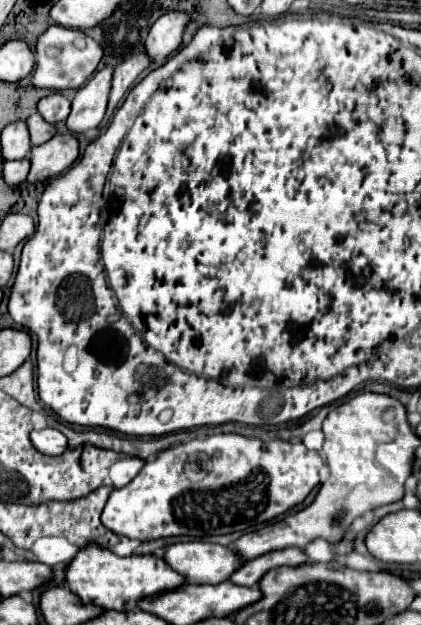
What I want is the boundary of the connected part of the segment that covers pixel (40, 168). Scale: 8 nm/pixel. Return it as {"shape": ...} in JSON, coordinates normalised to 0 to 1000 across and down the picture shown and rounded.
{"shape":[[[169,213],[131,216],[112,229],[74,238],[69,248],[74,270],[64,290],[88,293],[145,280],[154,270],[164,270],[178,261],[183,248],[188,248],[188,229]]]}

